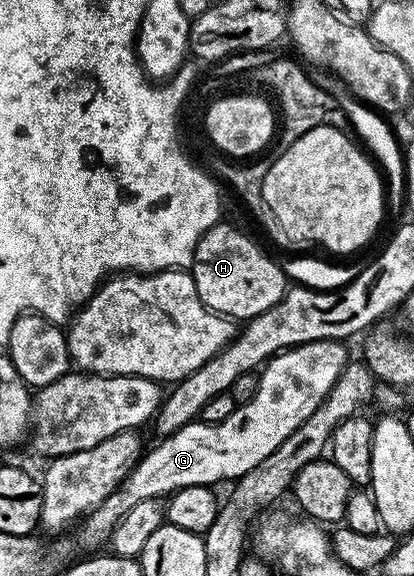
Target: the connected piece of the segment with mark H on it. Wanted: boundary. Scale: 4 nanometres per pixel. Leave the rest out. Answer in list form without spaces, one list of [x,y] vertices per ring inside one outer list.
[[[217,222],[198,243],[190,269],[202,302],[212,312],[247,322],[270,310],[286,291],[283,267],[275,264],[254,241],[225,222]]]

